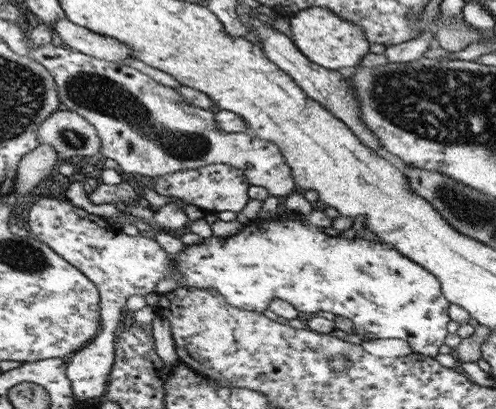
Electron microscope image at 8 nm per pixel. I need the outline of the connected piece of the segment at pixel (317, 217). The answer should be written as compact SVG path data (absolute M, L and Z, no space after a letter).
M314 204L312 211L306 215L281 210L276 219L254 218L233 235L211 235L186 245L173 254L172 268L182 276L180 284L183 286L212 288L234 308L261 312L272 300L284 300L304 318L317 312L330 312L348 318L352 321L352 333L360 336L362 341L401 338L414 353L434 359L438 347L444 344L446 324L450 322L447 312L449 302L442 296L437 278L388 244L378 243L367 235L352 236L351 239L330 236L322 232L322 228L328 226L332 226L332 221L318 204Z

